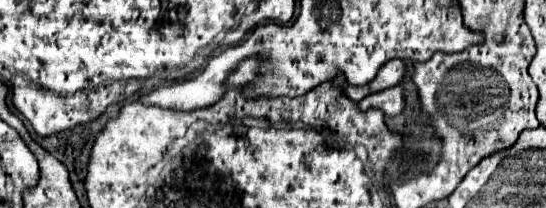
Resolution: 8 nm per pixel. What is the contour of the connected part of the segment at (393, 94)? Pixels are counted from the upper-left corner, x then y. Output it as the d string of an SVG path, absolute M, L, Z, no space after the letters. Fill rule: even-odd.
M393 86L393 88L383 90L383 92L369 94L357 106L359 106L361 112L367 112L371 108L379 108L379 110L383 110L385 116L397 116L397 114L401 114L403 104L405 104L405 100L403 100L403 94L401 94L401 86Z

